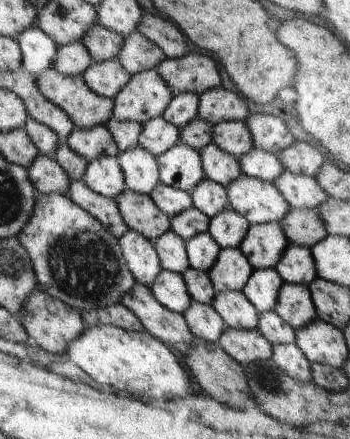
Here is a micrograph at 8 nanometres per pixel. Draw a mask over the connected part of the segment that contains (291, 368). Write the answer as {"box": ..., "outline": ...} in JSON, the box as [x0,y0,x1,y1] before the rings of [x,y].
{"box":[271,344,312,381],"outline":[[[272,344],[271,358],[289,377],[297,381],[312,381],[311,363],[297,344]]]}

